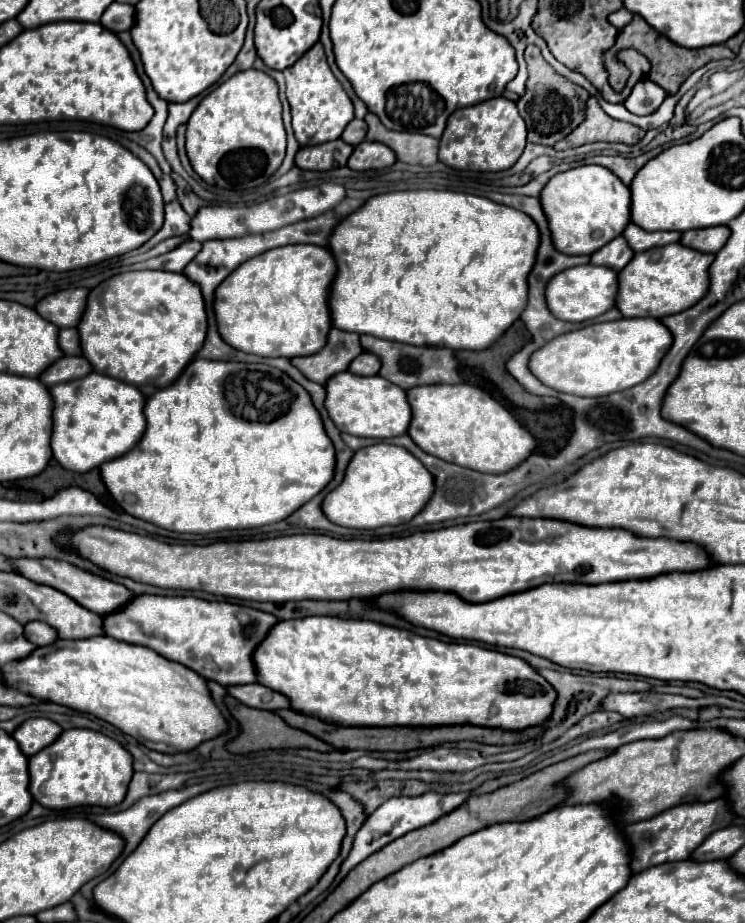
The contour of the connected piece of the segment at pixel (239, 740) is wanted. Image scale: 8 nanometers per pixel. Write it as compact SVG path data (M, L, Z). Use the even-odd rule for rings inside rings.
M239 706L231 714L239 720L241 730L243 730L241 736L237 736L233 742L227 744L227 750L233 754L249 754L249 752L259 752L259 750L279 750L279 748L309 748L309 750L317 750L317 752L333 752L335 750L331 744L311 736L309 732L291 728L289 724L285 724L285 720L281 716L277 716L273 712Z

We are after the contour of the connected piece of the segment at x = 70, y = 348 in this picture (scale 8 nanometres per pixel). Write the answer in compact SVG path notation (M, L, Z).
M61 328L59 330L59 348L63 350L63 354L73 354L73 356L81 354L79 334L75 328Z

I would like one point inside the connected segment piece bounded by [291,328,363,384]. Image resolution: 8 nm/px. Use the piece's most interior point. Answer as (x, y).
(341, 348)

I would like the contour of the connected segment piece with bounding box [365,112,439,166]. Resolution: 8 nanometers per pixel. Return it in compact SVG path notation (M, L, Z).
M367 114L365 122L369 124L367 140L383 142L391 150L395 150L397 160L407 162L407 164L421 164L421 166L431 166L437 162L437 150L439 150L439 140L425 136L425 134L411 134L411 132L393 132L387 130L375 114Z

